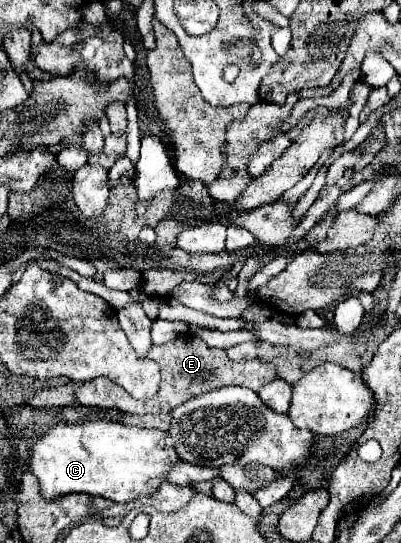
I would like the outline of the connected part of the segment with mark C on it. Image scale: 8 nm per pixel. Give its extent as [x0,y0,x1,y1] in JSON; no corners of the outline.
[28,421,180,503]

